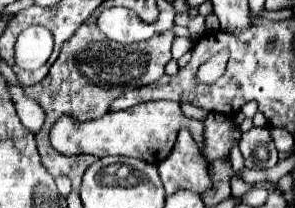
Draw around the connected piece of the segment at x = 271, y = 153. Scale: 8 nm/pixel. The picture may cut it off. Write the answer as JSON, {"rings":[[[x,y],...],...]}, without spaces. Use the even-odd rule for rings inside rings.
{"rings":[[[253,126],[249,132],[243,132],[239,150],[247,168],[271,168],[277,164],[279,152],[273,144],[269,126]]]}

